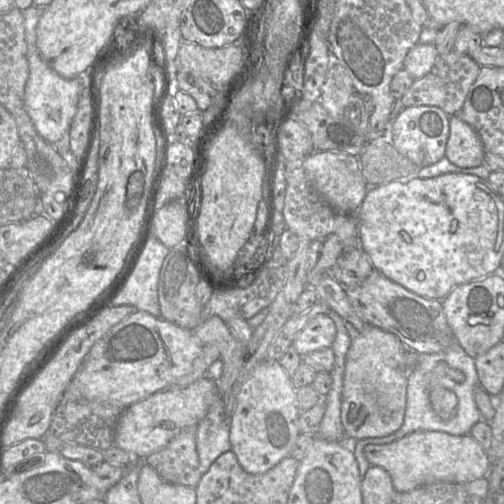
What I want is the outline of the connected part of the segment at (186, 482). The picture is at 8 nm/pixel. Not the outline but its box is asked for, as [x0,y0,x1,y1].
[145,426,202,488]

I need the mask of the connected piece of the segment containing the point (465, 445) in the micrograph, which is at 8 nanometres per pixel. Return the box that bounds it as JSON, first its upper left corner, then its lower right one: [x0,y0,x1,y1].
[364,431,491,492]

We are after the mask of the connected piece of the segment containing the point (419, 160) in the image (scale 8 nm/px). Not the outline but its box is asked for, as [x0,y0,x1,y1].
[391,106,449,168]

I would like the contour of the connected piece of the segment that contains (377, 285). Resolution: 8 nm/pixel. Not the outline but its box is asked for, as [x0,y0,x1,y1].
[345,269,457,354]

